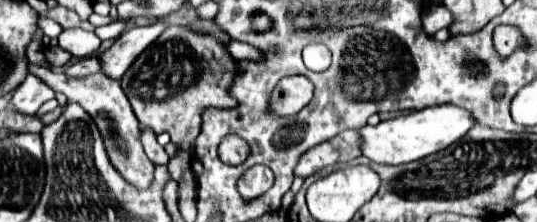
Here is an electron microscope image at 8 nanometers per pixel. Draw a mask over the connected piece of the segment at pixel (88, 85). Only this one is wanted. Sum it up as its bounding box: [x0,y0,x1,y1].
[28,65,154,189]

